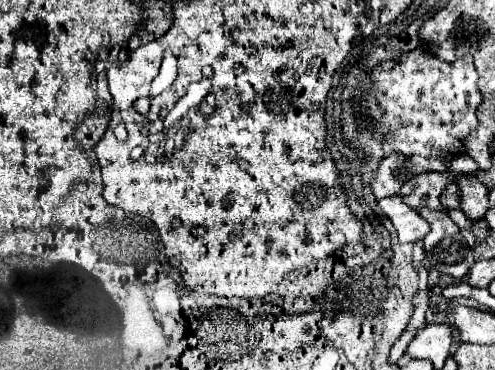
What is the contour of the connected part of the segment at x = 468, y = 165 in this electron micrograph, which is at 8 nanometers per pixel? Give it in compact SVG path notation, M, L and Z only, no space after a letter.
M458 156L452 160L445 160L451 170L458 173L475 172L479 169L478 164L466 156Z

